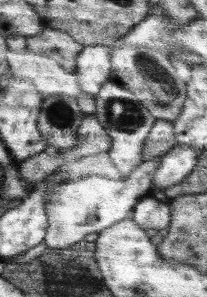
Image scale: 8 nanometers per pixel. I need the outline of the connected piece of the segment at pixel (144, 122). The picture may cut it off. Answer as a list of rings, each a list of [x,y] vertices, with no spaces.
[[[115,80],[105,81],[100,91],[93,96],[96,110],[93,114],[107,131],[111,139],[108,153],[112,164],[119,170],[120,178],[125,180],[135,167],[141,163],[141,151],[145,146],[149,131],[157,120],[146,106],[143,106],[127,87],[120,85]]]

